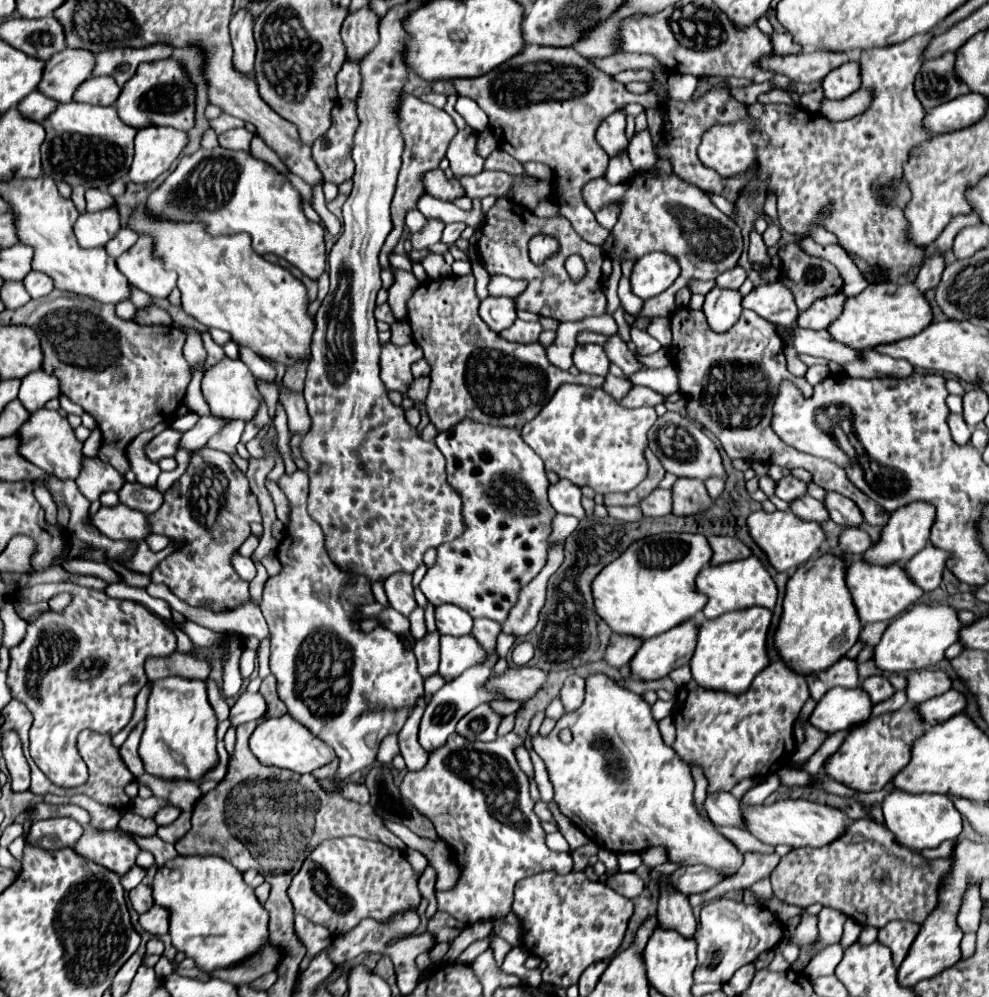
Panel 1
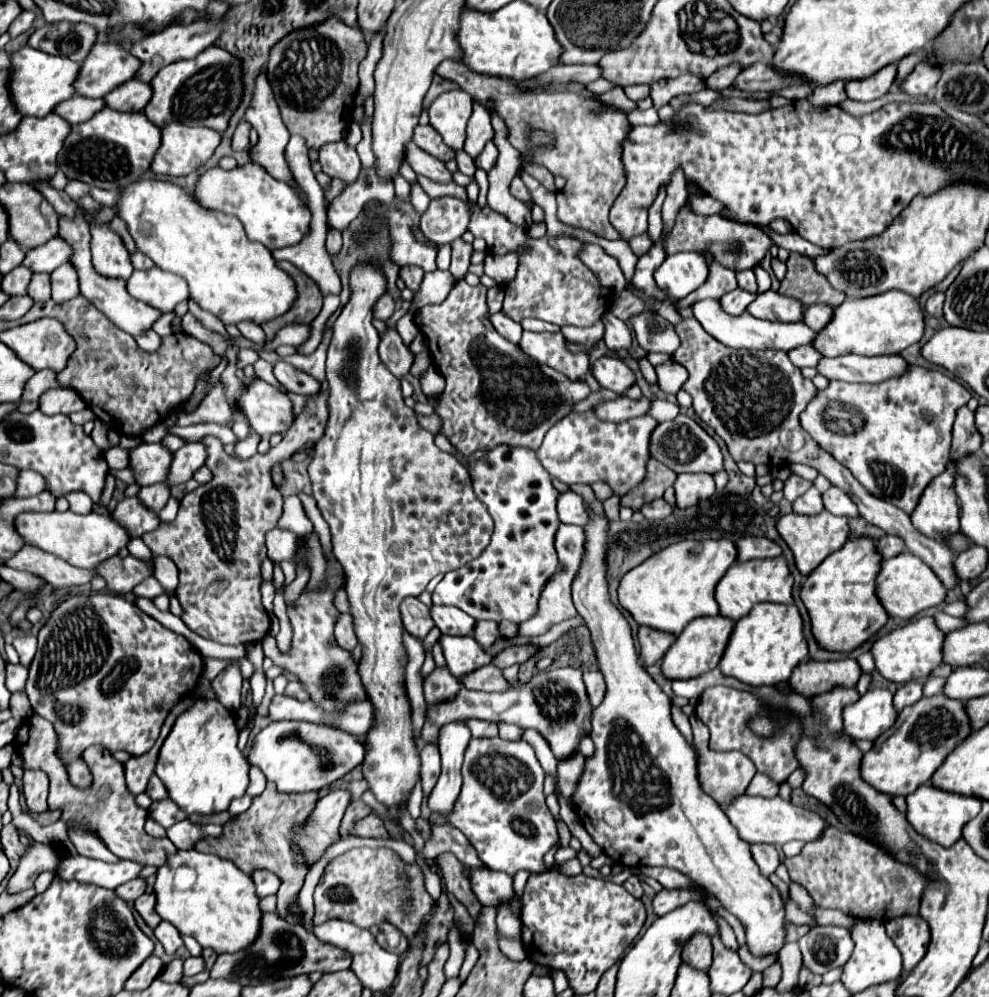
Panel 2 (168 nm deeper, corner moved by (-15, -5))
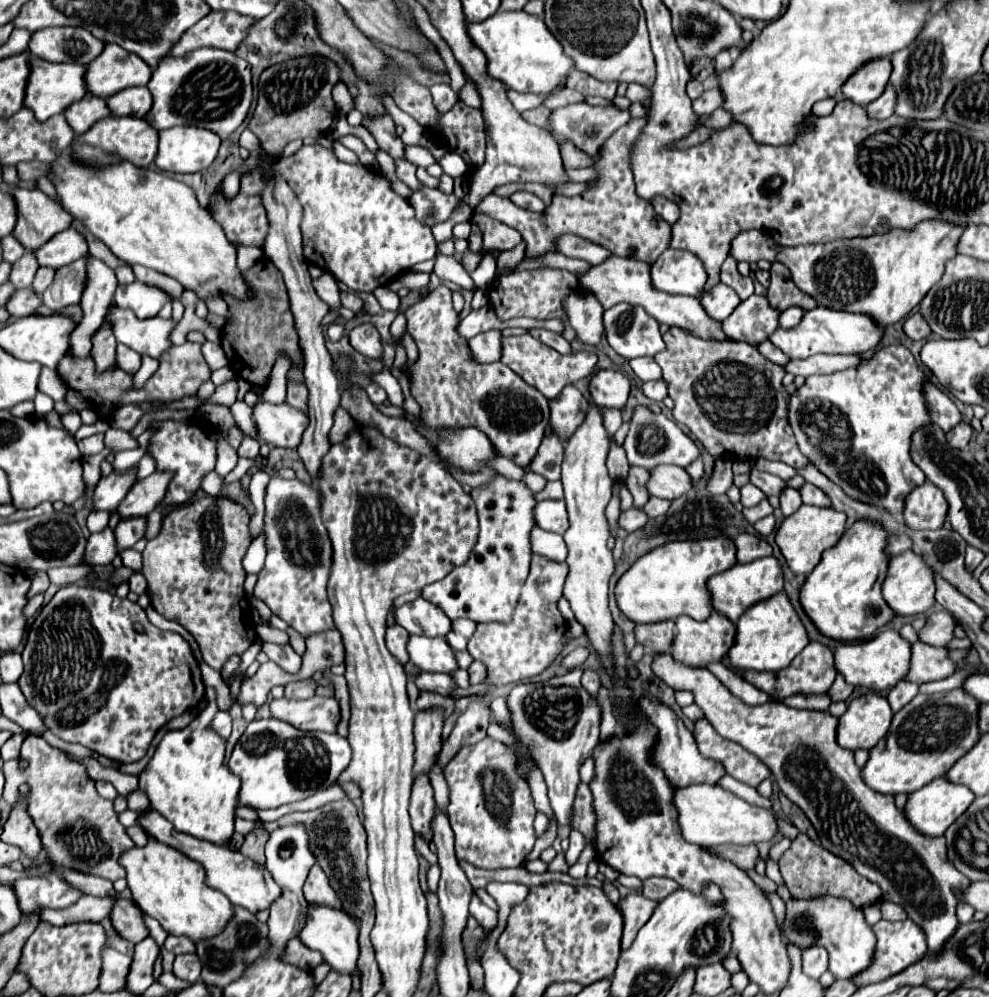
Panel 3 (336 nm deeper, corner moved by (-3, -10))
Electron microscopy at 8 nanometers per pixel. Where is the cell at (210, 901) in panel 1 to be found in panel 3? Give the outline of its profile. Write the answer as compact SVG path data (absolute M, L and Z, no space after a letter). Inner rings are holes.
M149 840L143 848L133 846L121 854L119 864L127 872L133 902L137 902L145 914L153 916L169 934L185 934L193 942L211 938L211 934L223 930L233 914L233 904L229 898L223 892L207 886L203 866L167 844Z

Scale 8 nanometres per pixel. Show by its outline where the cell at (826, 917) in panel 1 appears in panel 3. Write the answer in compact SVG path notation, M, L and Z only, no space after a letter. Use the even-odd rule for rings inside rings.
M817 946L803 950L803 972L809 978L819 980L825 970L827 970L827 950Z

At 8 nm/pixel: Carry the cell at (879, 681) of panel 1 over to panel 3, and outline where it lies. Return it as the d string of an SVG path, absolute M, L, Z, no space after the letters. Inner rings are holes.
M903 680L897 682L891 688L891 692L887 694L887 700L891 704L891 710L893 712L899 712L905 704L909 704L917 696L917 692L919 692L919 686L915 686L913 682L903 682Z

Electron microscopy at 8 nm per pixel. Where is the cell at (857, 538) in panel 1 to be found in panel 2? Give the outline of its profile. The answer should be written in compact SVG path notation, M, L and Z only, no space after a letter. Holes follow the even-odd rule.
M885 535L885 537L877 539L875 545L877 545L877 553L881 553L883 559L895 557L895 555L899 555L905 549L903 539L901 537L893 537L893 535Z

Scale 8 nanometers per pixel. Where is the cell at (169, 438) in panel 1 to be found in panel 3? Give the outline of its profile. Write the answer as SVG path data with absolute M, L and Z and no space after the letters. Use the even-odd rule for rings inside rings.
M129 470L127 474L111 472L109 476L101 478L93 492L93 510L115 510L123 500L123 494L127 494L127 490L133 486L135 474L137 470Z

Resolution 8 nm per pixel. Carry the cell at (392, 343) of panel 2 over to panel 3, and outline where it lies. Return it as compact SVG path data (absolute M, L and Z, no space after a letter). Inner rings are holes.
M365 322L365 324L355 326L349 332L349 340L351 340L351 346L355 350L359 350L361 354L365 354L369 358L375 358L375 360L383 360L383 347L380 341L380 335L373 324Z

